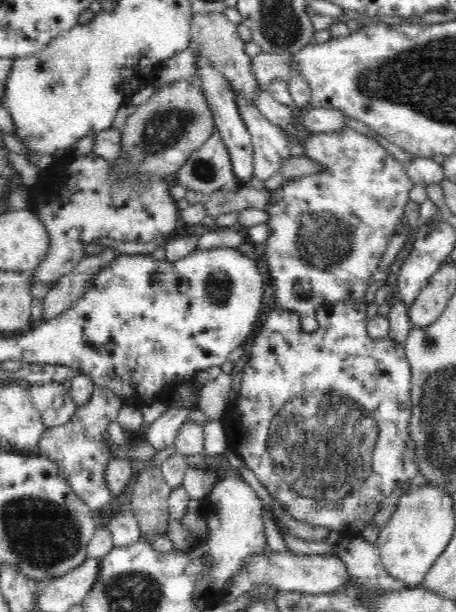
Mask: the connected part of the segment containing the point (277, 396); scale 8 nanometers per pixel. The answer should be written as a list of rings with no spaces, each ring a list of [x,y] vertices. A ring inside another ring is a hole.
[[[349,297],[343,302],[325,303],[316,312],[319,328],[315,332],[303,332],[299,313],[295,310],[275,306],[262,321],[253,344],[250,348],[250,358],[242,364],[244,375],[239,384],[238,395],[230,400],[224,412],[222,425],[228,437],[228,446],[240,457],[248,469],[265,486],[274,500],[279,500],[282,509],[290,514],[298,524],[314,524],[328,529],[337,529],[346,535],[359,535],[368,524],[374,523],[375,514],[381,508],[381,502],[389,497],[391,492],[404,482],[420,474],[417,458],[417,445],[409,433],[412,400],[410,390],[411,365],[403,345],[397,345],[393,339],[371,339],[366,330],[368,301],[359,301]],[[283,450],[285,450],[285,483],[283,483]]]

